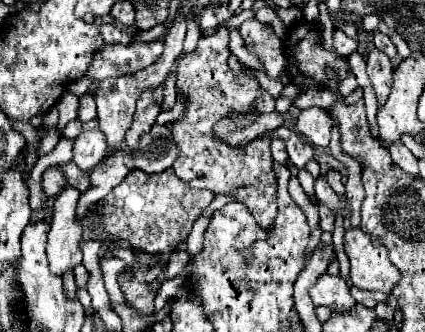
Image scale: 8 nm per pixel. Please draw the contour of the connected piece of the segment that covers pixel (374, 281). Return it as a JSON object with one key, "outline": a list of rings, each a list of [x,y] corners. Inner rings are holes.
{"outline":[[[357,227],[346,231],[344,247],[350,257],[352,285],[358,289],[382,291],[388,295],[398,283],[400,273],[396,267],[392,267],[384,245],[370,241],[370,237]]]}

